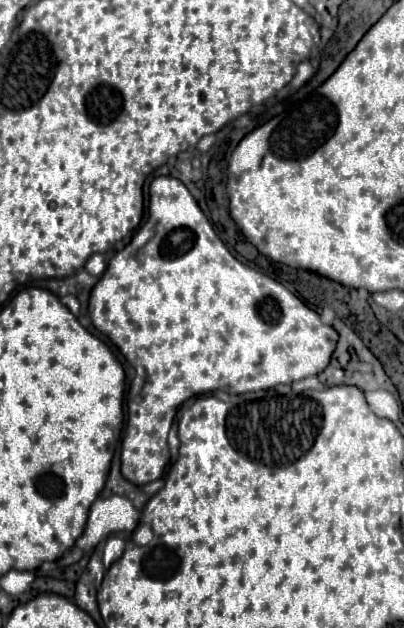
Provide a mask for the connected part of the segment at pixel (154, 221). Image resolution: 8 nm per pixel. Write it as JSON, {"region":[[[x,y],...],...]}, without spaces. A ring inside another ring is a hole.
{"region":[[[158,176],[152,180],[152,184],[150,184],[150,216],[146,220],[146,224],[134,234],[132,242],[110,260],[104,276],[92,288],[88,312],[90,312],[92,324],[96,326],[96,330],[106,334],[120,348],[120,352],[126,356],[126,360],[136,368],[136,378],[132,380],[130,390],[128,390],[128,424],[126,424],[126,432],[124,432],[124,440],[122,440],[122,474],[126,480],[130,480],[136,486],[144,486],[144,484],[154,482],[162,476],[164,466],[170,460],[168,432],[172,428],[174,410],[184,400],[212,392],[212,390],[242,394],[242,392],[274,388],[278,384],[292,384],[292,382],[308,378],[308,376],[318,376],[330,364],[330,358],[332,358],[332,354],[336,350],[336,342],[338,342],[338,332],[332,326],[324,324],[320,320],[320,316],[314,310],[310,310],[298,296],[294,296],[286,286],[272,280],[268,274],[262,274],[250,266],[244,266],[242,262],[238,262],[234,258],[230,254],[230,250],[224,246],[224,242],[216,236],[212,224],[208,222],[208,218],[204,216],[204,212],[200,210],[200,206],[196,204],[192,194],[188,192],[188,188],[178,178],[172,178],[172,176]]]}

